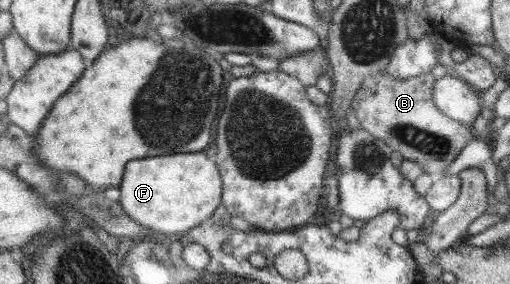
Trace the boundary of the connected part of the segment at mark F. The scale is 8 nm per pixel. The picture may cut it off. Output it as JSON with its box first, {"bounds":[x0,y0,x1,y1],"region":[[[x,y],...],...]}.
{"bounds":[118,152,221,233],"region":[[[202,152],[178,153],[171,155],[158,155],[158,157],[144,157],[132,159],[124,166],[122,179],[118,184],[120,191],[119,202],[124,213],[146,229],[156,233],[180,233],[192,230],[201,221],[209,219],[212,212],[221,203],[221,177],[215,165]]]}

